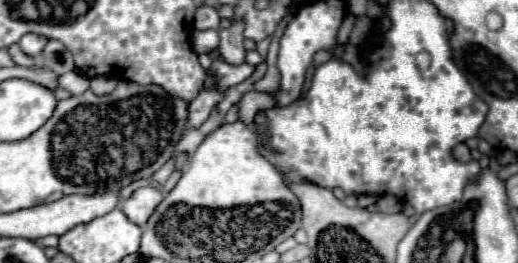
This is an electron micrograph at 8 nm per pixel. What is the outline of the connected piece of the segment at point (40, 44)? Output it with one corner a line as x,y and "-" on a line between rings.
24,34
22,38
20,38
20,42
18,42
18,46
20,46
20,50
24,52
24,54
28,54
28,56
38,56
40,52
42,52
42,48
44,48
44,44
48,42
48,38
46,36
38,36
38,34

